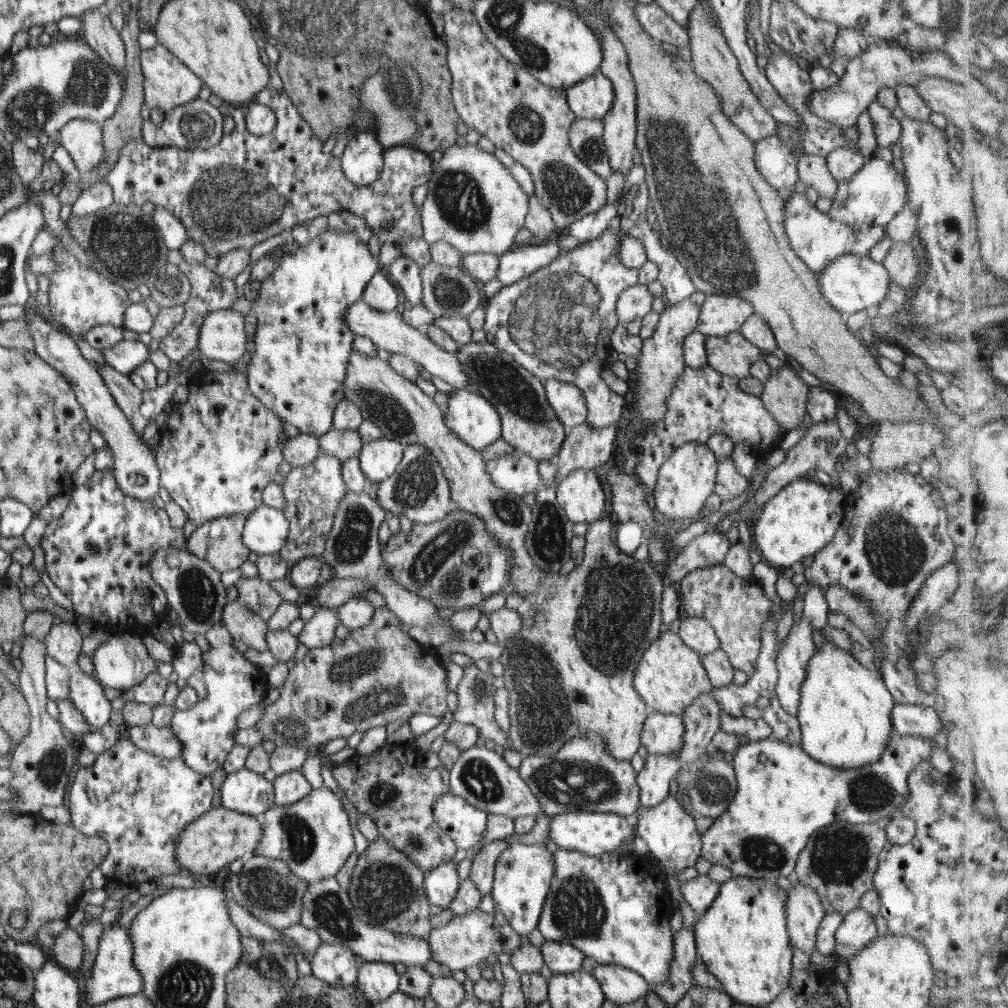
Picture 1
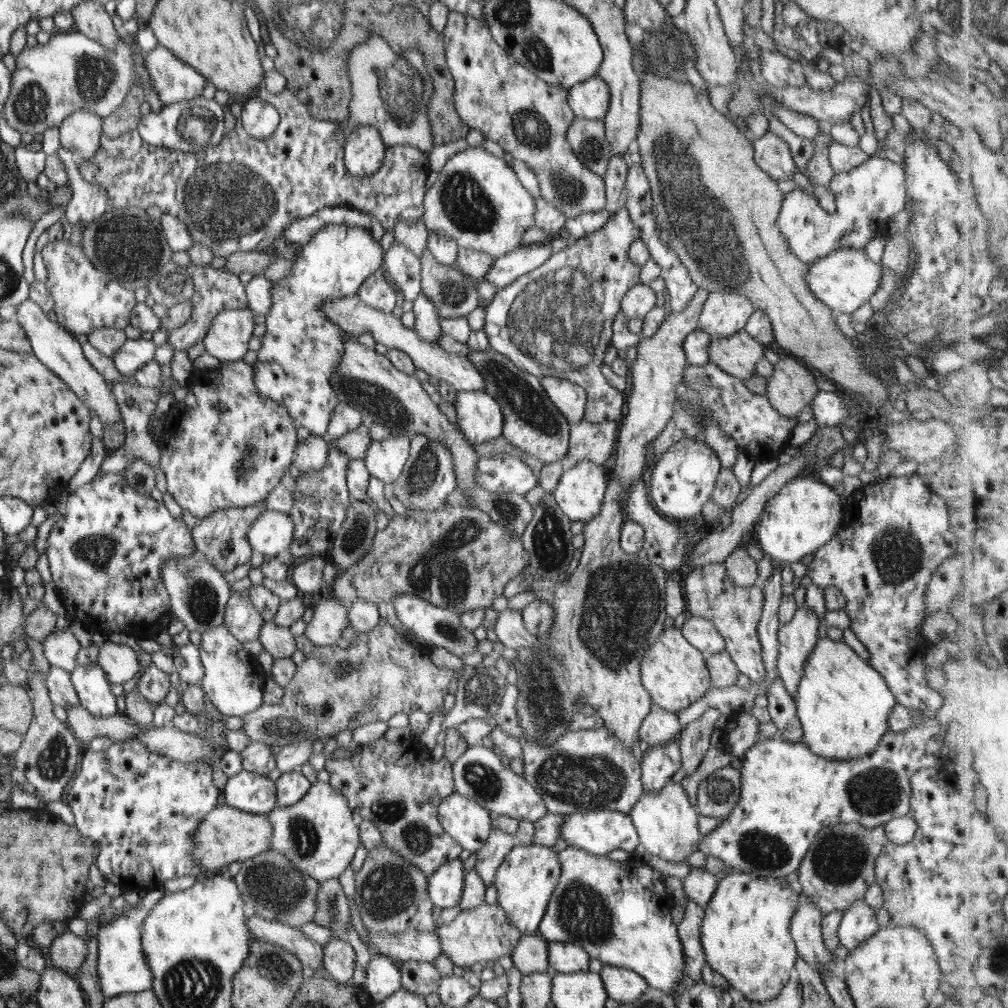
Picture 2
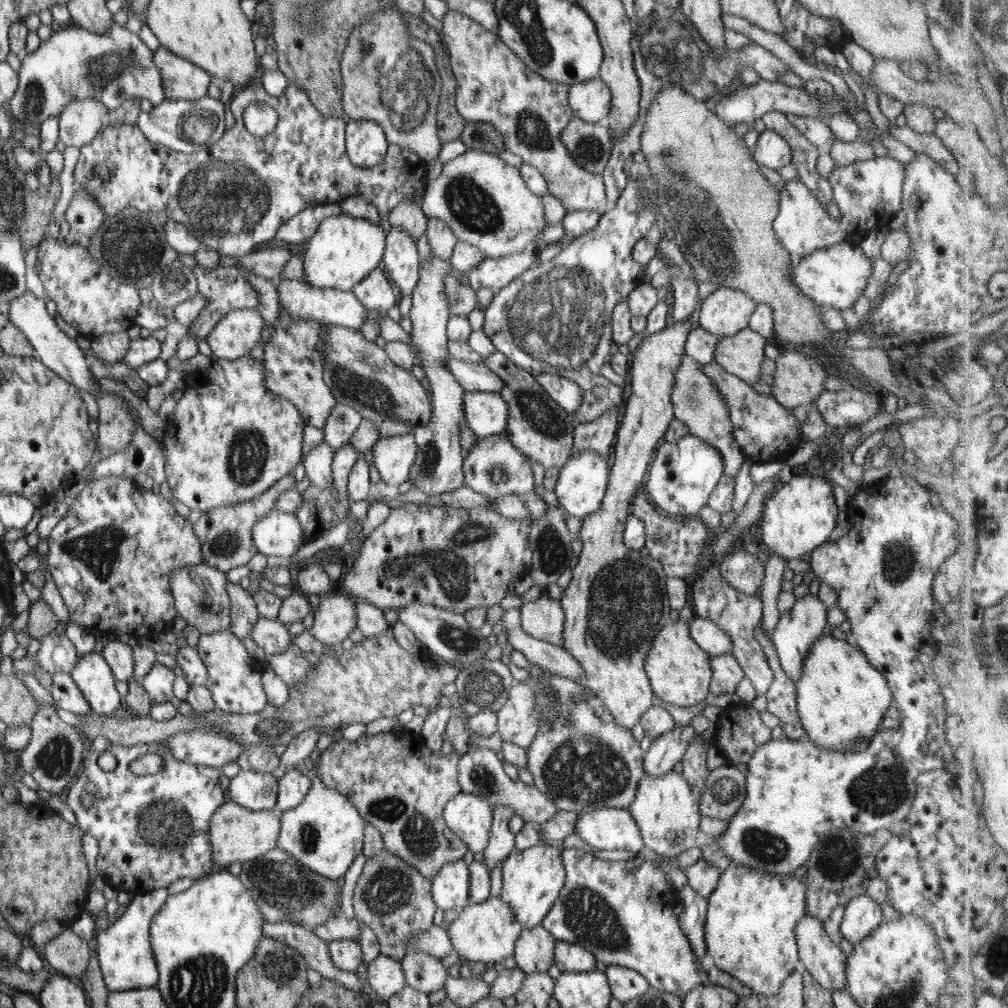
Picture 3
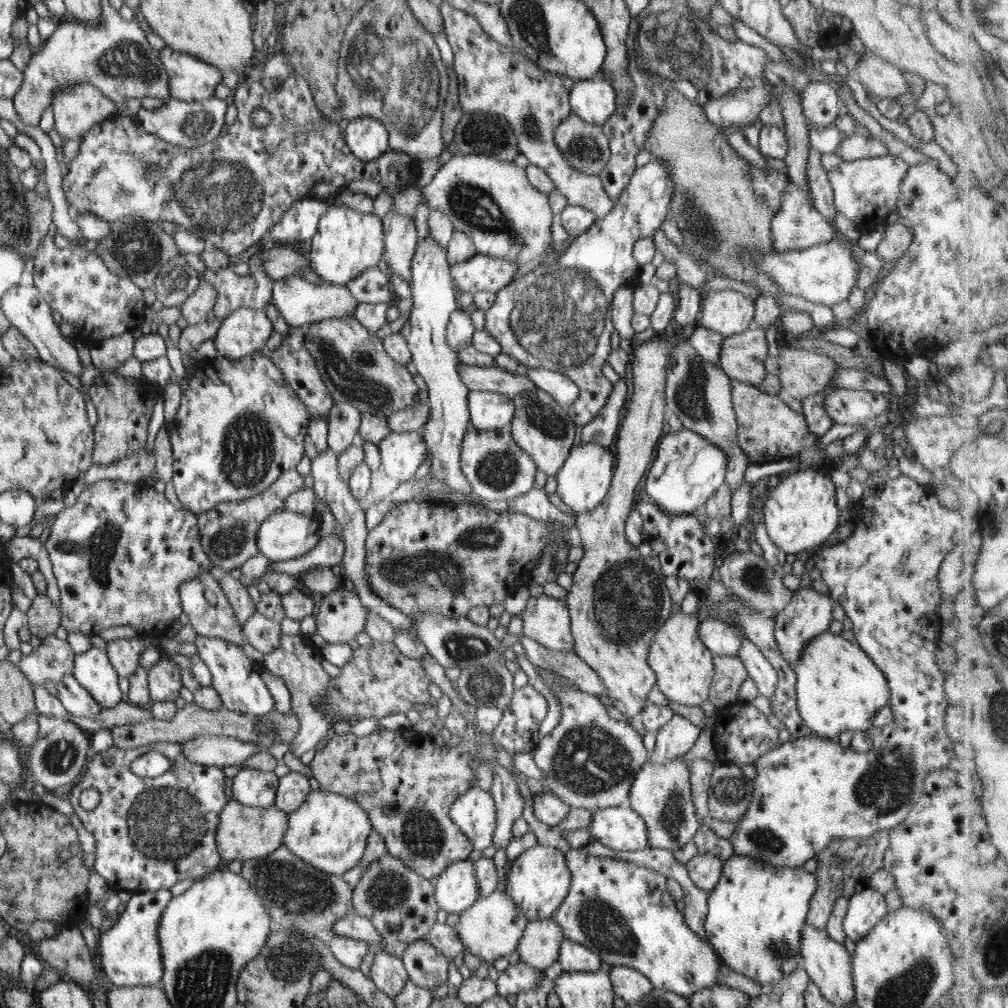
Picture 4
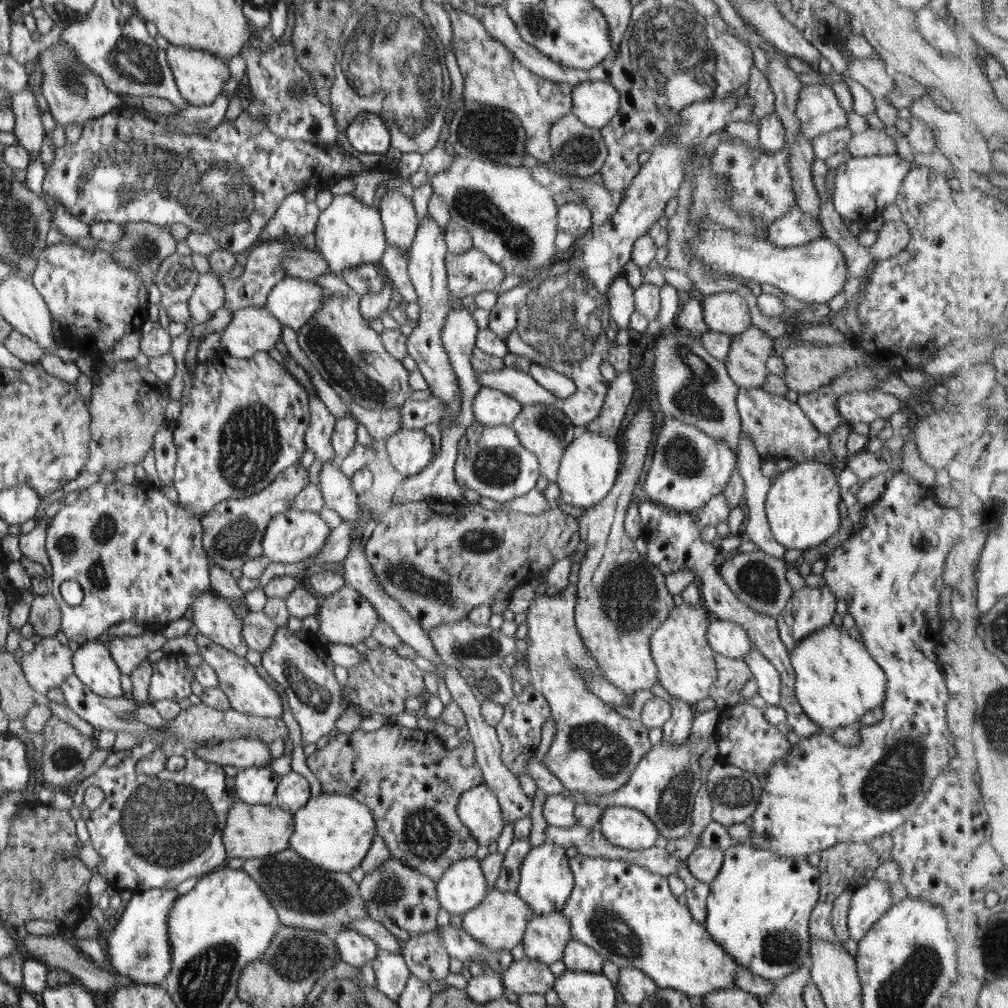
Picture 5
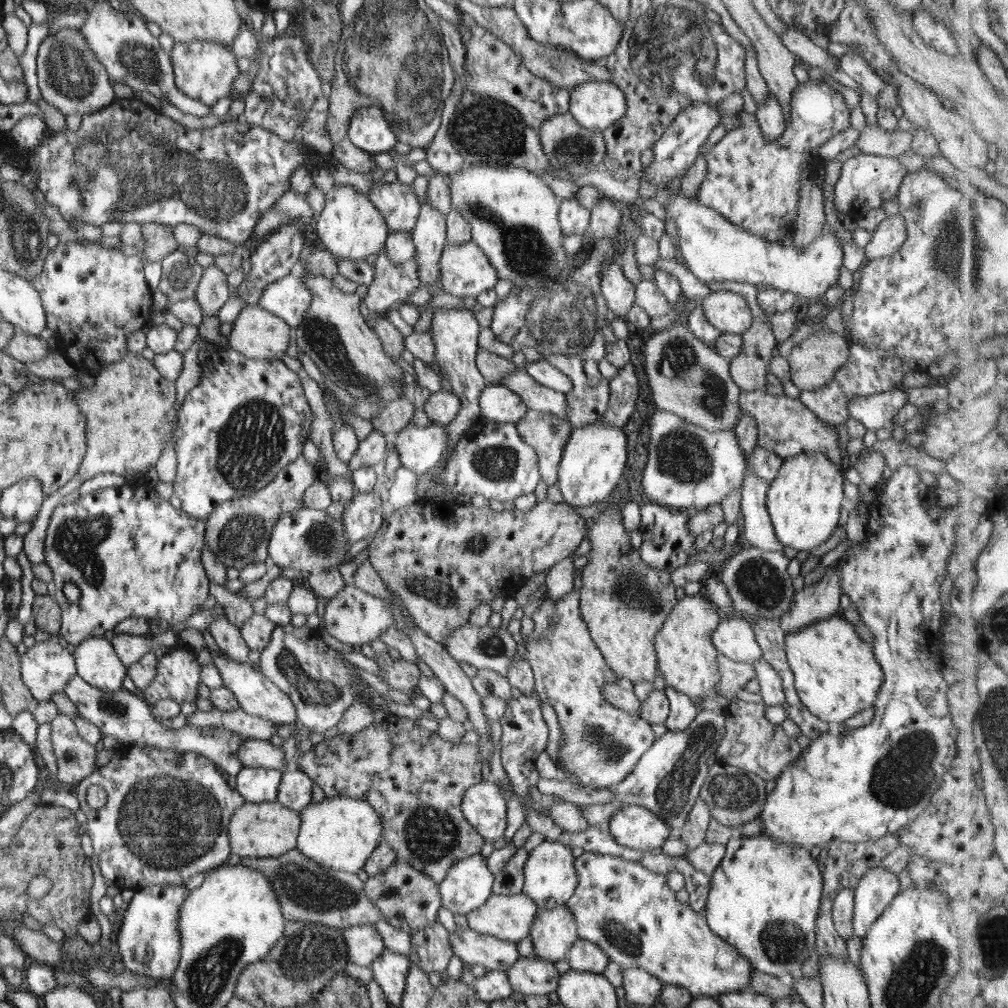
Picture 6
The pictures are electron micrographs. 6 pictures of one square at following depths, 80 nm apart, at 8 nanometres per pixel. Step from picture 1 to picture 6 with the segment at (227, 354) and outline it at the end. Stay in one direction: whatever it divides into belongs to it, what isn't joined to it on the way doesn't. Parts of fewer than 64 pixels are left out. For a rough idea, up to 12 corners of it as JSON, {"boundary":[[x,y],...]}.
{"boundary":[[259,305],[243,308],[226,344],[282,358],[294,332]]}

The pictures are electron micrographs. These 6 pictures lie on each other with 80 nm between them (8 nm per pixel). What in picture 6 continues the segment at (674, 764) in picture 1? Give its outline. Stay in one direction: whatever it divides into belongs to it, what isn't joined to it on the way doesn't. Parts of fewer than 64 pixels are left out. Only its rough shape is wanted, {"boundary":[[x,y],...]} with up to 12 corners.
{"boundary":[[665,686],[670,712],[664,726],[686,730],[699,714],[693,700]]}

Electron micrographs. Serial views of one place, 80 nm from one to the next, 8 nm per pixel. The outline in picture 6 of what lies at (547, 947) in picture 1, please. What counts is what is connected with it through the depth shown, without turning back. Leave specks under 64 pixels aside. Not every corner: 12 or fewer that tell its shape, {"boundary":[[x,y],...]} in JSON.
{"boundary":[[578,938],[566,960],[572,971],[603,974],[609,956]]}

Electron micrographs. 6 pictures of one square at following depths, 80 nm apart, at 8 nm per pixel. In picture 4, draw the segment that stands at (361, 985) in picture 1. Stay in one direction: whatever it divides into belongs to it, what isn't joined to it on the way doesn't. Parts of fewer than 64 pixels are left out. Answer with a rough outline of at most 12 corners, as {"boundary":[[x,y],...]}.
{"boundary":[[377,948],[370,979],[394,1000],[409,980],[401,957]]}

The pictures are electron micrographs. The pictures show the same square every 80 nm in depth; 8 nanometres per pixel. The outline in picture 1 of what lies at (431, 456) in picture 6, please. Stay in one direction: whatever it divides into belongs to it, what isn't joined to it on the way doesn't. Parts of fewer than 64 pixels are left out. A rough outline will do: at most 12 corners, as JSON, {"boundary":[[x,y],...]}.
{"boundary":[[380,438],[363,443],[362,472],[371,481],[387,481],[406,447]]}

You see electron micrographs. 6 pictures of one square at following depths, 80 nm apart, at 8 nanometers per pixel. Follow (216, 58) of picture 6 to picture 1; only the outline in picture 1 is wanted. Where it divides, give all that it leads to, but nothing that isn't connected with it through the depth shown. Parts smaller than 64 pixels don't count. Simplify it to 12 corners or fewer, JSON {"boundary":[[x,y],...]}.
{"boundary":[[162,44],[141,54],[145,104],[163,114],[203,80]]}

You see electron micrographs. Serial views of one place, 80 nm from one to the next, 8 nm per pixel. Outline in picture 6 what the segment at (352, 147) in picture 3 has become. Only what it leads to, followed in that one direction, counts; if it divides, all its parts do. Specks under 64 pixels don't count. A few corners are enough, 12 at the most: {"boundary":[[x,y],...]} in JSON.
{"boundary":[[380,107],[356,109],[347,134],[372,155],[399,141]]}

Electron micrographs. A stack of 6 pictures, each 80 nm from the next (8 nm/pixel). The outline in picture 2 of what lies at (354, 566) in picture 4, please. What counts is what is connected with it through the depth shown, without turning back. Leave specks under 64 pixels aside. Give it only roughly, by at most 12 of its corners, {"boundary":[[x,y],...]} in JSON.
{"boundary":[[327,437],[299,440],[293,464],[302,473],[319,472],[330,449]]}

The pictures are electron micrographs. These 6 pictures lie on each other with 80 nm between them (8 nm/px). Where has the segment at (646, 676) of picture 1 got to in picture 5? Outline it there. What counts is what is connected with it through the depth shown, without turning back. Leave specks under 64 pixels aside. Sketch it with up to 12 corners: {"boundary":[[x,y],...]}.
{"boundary":[[702,601],[670,611],[650,639],[662,686],[690,705],[717,679]]}

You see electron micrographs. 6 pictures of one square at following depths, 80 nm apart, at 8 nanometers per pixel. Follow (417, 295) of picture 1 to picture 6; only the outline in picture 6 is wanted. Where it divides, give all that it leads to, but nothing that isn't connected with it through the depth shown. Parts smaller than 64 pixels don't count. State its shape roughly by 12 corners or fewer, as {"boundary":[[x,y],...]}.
{"boundary":[[374,181],[367,197],[390,231],[412,231],[413,185]]}

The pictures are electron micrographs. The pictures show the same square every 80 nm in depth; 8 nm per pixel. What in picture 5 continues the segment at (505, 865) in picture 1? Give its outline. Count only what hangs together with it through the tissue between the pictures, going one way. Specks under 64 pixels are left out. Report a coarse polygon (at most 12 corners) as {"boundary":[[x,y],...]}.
{"boundary":[[532,847],[514,892],[536,915],[563,909],[575,878],[566,848]]}

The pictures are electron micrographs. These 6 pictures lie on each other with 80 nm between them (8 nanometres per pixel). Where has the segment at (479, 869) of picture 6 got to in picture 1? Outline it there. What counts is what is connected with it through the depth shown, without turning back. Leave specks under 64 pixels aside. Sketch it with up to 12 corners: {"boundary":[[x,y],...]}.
{"boundary":[[443,863],[425,875],[430,903],[446,909],[460,883],[457,865]]}

